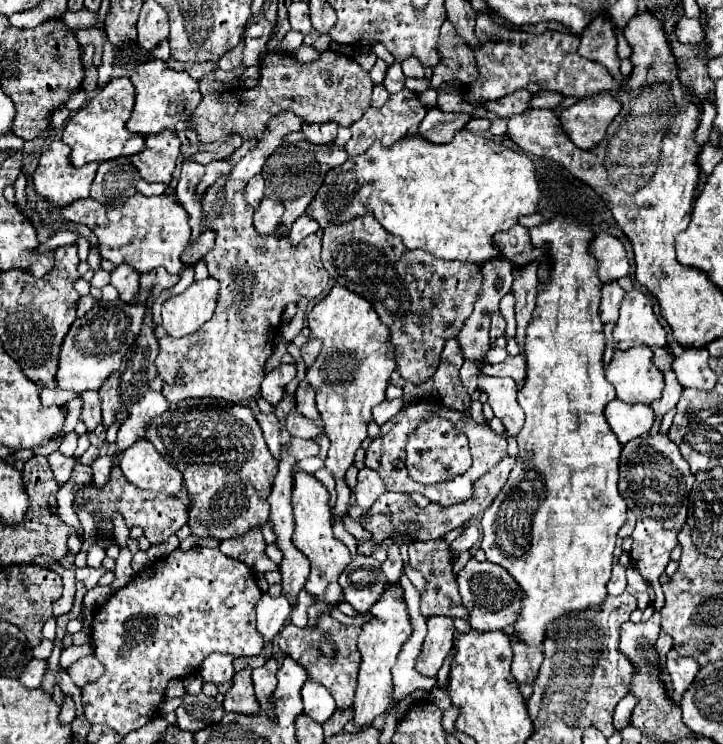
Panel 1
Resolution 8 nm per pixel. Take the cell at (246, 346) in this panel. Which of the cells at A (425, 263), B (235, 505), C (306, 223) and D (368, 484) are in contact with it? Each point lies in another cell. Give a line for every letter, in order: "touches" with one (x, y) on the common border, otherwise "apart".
A: touches (321, 259)
B: touches (209, 397)
C: touches (299, 240)
D: apart

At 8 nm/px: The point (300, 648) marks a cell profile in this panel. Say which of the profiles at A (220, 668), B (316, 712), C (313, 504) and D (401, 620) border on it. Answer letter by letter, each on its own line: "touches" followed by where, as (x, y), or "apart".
A: apart
B: touches (325, 689)
C: touches (316, 619)
D: touches (358, 665)

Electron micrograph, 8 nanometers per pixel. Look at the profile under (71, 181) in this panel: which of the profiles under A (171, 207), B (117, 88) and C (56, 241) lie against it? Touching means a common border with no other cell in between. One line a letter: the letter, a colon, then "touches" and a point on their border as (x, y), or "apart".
A: touches (73, 202)
B: touches (71, 152)
C: apart

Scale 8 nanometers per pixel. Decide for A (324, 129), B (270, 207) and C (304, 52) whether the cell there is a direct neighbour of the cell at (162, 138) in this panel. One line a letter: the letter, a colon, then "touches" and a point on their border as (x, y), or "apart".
A: apart
B: apart
C: apart

